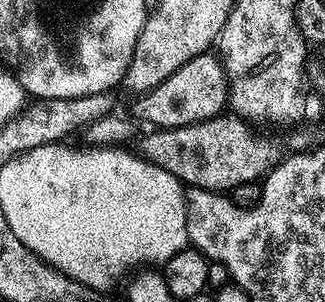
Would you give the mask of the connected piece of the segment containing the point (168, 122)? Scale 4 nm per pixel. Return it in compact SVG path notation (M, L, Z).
M212 52L194 56L194 60L182 64L178 72L166 76L158 88L149 90L133 102L136 103L132 106L131 117L149 122L147 125L152 128L169 130L210 120L217 114L225 113L230 102L230 85L223 61Z

